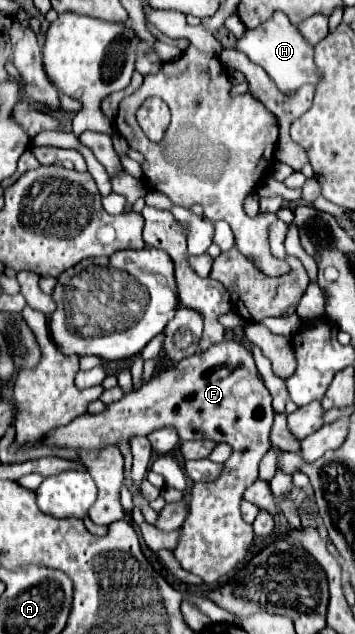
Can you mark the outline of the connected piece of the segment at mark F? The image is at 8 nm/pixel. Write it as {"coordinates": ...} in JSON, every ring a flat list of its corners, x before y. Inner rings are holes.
{"coordinates":[[224,340,220,344,210,346,204,352,198,352,190,358,180,360,172,368,158,372,154,378,150,378,138,392,126,394,122,400,112,402,106,412,102,414,82,414,74,418,68,426,56,428,46,434,42,442,56,444,56,446,68,446,72,450,86,448,86,450,98,450,106,444,116,444,118,440,128,440,134,434,148,436,154,430,172,426,180,440,214,440,214,442,226,442,232,446,230,458,224,462,224,472,220,474,220,480,212,480,208,484,192,484,190,488,190,500,188,500,188,516,180,530,180,544,174,550,174,556,180,560,182,568,200,576,206,584,216,584,220,576,230,572,252,546,252,526,246,524,240,516,240,502,244,490,258,478,258,464,262,456,270,450,270,428,272,428,272,396,268,388,264,386,264,380,254,364,254,358,250,350,246,350,240,342]]}

